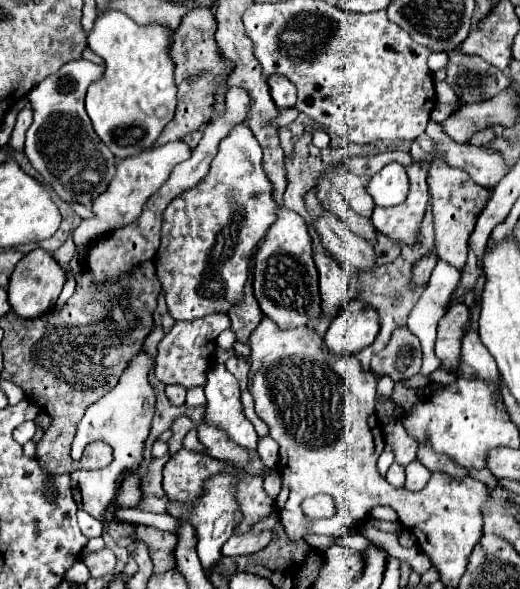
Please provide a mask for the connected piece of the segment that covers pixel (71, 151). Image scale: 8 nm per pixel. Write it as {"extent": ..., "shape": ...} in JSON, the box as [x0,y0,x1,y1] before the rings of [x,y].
{"extent":[24,58,116,206],"shape":[[[84,58],[72,60],[72,62],[64,64],[56,74],[48,76],[38,86],[34,86],[30,90],[30,94],[28,94],[28,100],[30,100],[32,110],[34,110],[34,122],[26,130],[26,148],[24,148],[24,152],[26,152],[32,168],[44,178],[46,184],[50,184],[56,190],[56,194],[64,202],[80,202],[84,206],[90,206],[90,202],[98,194],[102,194],[108,188],[108,182],[114,178],[116,158],[100,142],[100,138],[92,130],[90,118],[88,118],[86,108],[84,108],[84,96],[88,92],[88,86],[92,82],[96,82],[98,78],[102,78],[102,74],[104,74],[104,64],[92,64],[92,62],[84,60]]]}

